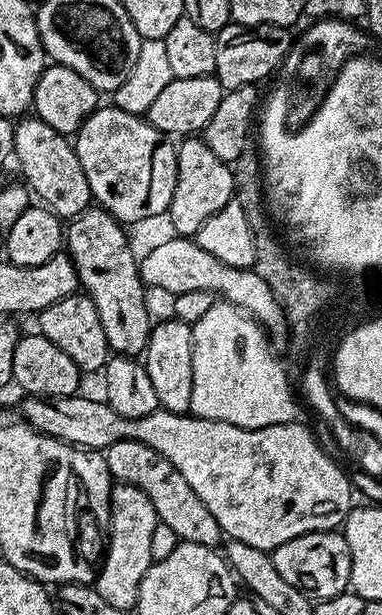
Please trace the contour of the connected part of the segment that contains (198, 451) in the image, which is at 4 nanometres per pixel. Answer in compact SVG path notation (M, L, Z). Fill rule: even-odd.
M29 396L24 399L26 402L21 406L20 417L40 434L86 450L104 452L111 444L123 440L135 440L147 444L147 448L155 448L155 452L162 454L181 473L183 480L191 484L195 496L207 504L207 512L215 516L222 531L234 542L251 544L251 548L272 552L292 538L320 530L337 530L355 505L355 490L350 475L345 475L325 455L324 448L313 439L304 421L271 424L267 428L248 430L219 420L198 418L192 413L176 414L160 408L147 416L128 418L119 416L119 412L115 412L115 408L111 408L104 400L96 402L93 398L81 397Z

